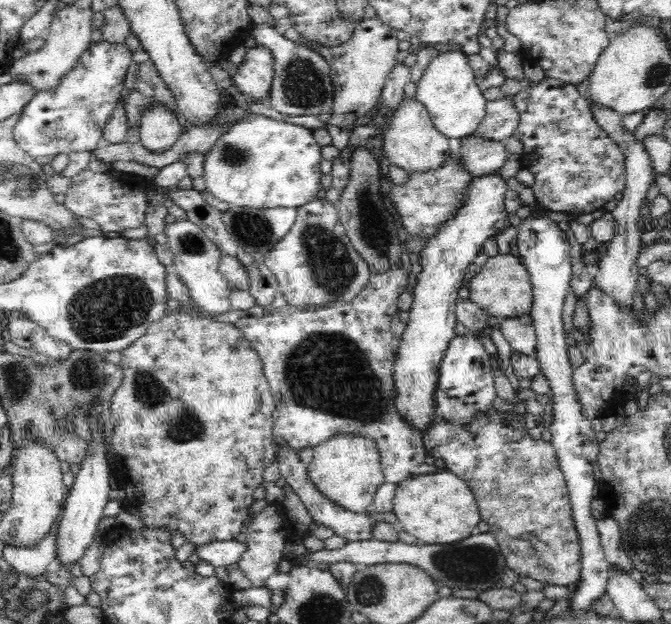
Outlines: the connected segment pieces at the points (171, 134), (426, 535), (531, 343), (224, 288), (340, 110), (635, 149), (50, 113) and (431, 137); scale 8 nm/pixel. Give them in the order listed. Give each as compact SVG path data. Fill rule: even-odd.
M160 102L147 105L140 114L138 127L140 142L156 152L170 148L176 142L184 123L177 113Z
M446 469L398 483L392 504L401 530L417 538L422 545L451 545L470 538L481 521L479 507L466 482Z
M525 314L516 318L499 318L497 327L512 349L526 354L536 351L537 334L535 333L531 315Z
M188 219L176 221L166 225L163 230L167 236L167 248L172 252L174 261L171 263L171 269L178 274L178 278L186 286L188 294L193 302L201 309L210 314L224 314L231 310L230 291L234 288L219 273L220 263L224 254L220 248L214 244L198 225L190 222Z
M377 17L363 19L354 25L350 39L337 46L322 45L303 37L302 42L312 46L331 66L331 81L335 92L333 113L329 125L342 128L355 128L354 120L368 115L378 107L382 87L388 74L398 64L396 55L400 52L396 30L381 22Z
M586 81L578 82L575 88L580 91L582 97L586 99L589 105L592 117L595 122L607 132L607 135L614 141L614 145L620 149L624 155L624 190L623 199L620 199L609 212L614 219L614 234L604 243L600 243L599 258L597 259L592 274L594 284L598 289L612 298L615 298L618 304L630 305L632 303L632 294L636 289L636 279L639 276L637 265L639 254L642 250L640 236L642 236L642 223L640 218L640 208L646 198L646 192L654 184L655 166L650 153L646 147L640 143L640 140L634 135L634 130L628 130L624 125L624 115L622 113L596 101L589 95Z
M102 41L84 52L75 69L55 91L36 93L23 109L13 133L18 146L35 158L65 154L72 151L91 151L101 143L102 129L120 96L126 70L132 62L125 44Z
M405 96L397 107L390 127L383 134L383 151L390 162L399 165L405 171L426 170L438 166L450 154L448 139L433 126L428 109L416 97Z

